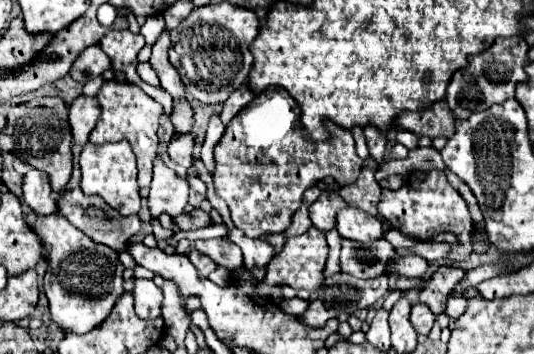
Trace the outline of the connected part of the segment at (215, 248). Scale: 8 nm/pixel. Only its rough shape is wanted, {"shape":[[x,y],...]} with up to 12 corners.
{"shape":[[229,239],[195,241],[197,251],[217,265],[243,267],[241,249]]}

